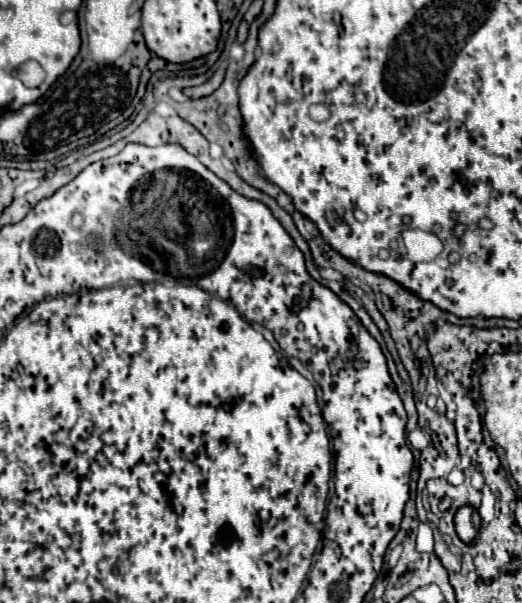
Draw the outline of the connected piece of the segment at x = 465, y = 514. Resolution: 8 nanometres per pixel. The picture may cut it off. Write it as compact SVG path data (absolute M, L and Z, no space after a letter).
M460 507L460 511L456 511L456 519L454 519L454 525L456 525L456 533L462 541L470 543L476 535L478 535L478 529L480 529L480 515L474 507Z

